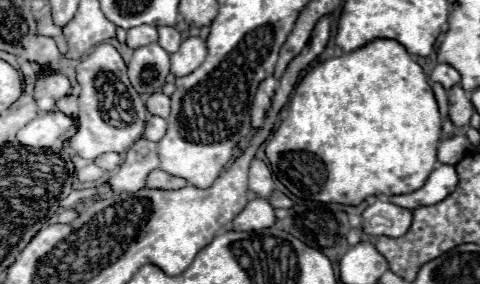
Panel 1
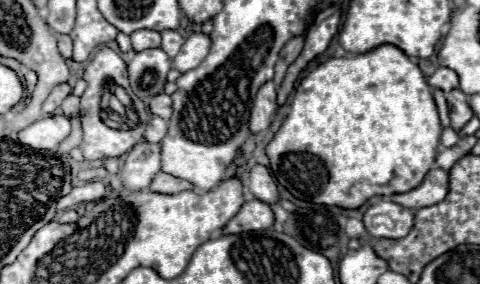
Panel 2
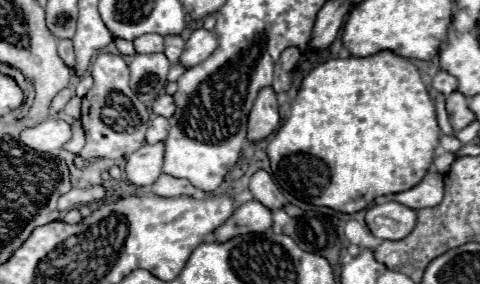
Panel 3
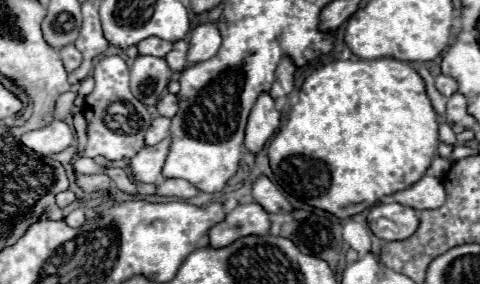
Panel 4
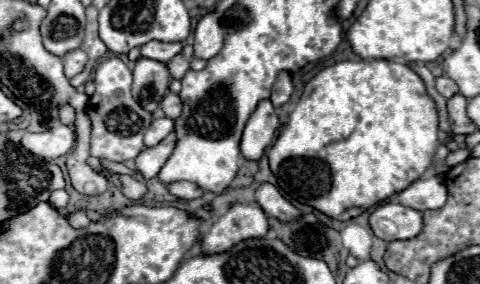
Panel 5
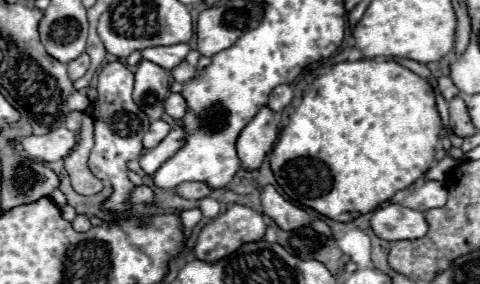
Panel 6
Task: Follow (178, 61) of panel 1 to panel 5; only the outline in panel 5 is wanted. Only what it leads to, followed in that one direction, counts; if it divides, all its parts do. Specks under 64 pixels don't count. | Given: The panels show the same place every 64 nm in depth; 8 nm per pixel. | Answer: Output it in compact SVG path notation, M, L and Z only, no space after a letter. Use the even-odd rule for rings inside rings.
M234 4L226 12L208 12L200 18L194 34L194 54L196 58L210 60L224 48L224 36L238 32L248 24L250 16L246 8Z

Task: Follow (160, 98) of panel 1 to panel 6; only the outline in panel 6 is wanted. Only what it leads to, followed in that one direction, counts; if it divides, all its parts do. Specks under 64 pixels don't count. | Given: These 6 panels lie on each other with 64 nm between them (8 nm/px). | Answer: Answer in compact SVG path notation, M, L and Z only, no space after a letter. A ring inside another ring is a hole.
M174 92L166 98L164 106L166 106L166 114L172 116L172 118L176 118L176 120L180 120L184 116L184 112L188 110L188 104L182 98L182 94L174 94Z

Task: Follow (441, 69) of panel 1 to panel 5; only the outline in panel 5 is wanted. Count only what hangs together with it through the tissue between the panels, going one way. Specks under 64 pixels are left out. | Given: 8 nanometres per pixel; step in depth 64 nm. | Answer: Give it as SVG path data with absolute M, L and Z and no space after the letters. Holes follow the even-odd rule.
M448 76L436 78L436 88L438 88L438 92L440 92L444 98L452 98L454 94L458 94L456 82L454 82L452 78L448 78Z

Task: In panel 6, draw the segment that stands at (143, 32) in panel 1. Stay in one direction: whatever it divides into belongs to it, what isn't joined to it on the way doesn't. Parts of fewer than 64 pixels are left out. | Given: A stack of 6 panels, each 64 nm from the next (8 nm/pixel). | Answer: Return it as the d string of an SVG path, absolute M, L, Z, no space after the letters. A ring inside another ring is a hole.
M176 44L176 46L156 46L156 48L146 48L142 52L144 60L150 60L158 66L162 66L164 70L172 70L178 64L182 64L190 52L190 44Z

